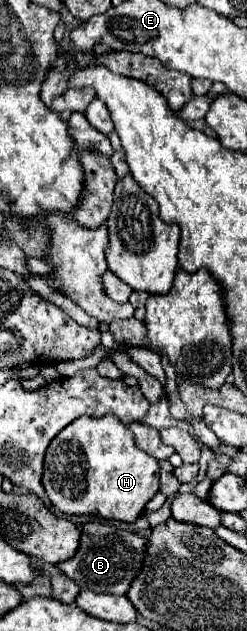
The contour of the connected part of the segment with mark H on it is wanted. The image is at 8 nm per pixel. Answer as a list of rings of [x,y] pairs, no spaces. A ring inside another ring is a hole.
[[[79,417],[73,421],[73,425],[65,427],[47,447],[45,453],[45,465],[43,465],[43,477],[41,483],[53,503],[61,513],[65,515],[95,515],[103,519],[117,519],[131,523],[135,521],[145,505],[155,497],[159,491],[159,477],[157,477],[159,463],[135,447],[133,433],[129,433],[127,425],[123,425],[117,417]]]

